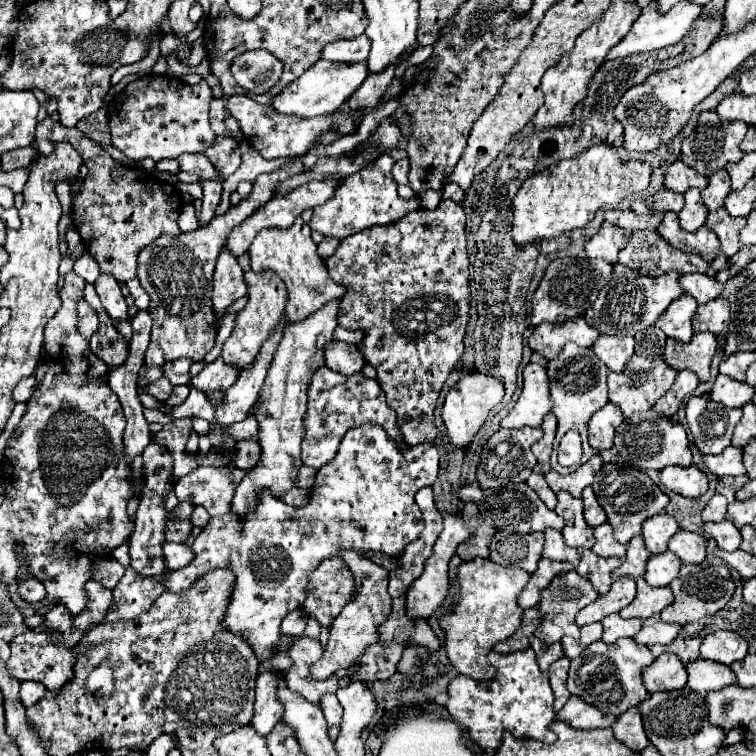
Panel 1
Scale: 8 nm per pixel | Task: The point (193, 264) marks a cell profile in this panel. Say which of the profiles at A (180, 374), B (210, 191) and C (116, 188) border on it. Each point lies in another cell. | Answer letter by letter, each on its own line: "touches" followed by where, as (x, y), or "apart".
A: touches (179, 357)
B: touches (208, 223)
C: touches (147, 246)

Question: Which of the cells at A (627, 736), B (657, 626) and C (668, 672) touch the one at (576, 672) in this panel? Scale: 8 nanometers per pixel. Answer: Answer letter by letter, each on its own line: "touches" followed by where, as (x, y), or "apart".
A: touches (627, 710)
B: touches (640, 643)
C: touches (642, 675)

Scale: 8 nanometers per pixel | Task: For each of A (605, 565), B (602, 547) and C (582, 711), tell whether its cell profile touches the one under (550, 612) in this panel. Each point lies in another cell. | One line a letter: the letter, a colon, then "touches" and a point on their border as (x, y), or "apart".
A: touches (588, 580)
B: apart
C: apart

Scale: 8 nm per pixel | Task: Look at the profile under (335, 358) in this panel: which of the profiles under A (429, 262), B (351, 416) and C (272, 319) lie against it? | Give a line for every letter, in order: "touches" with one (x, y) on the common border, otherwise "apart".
A: touches (361, 353)
B: touches (339, 372)
C: apart

